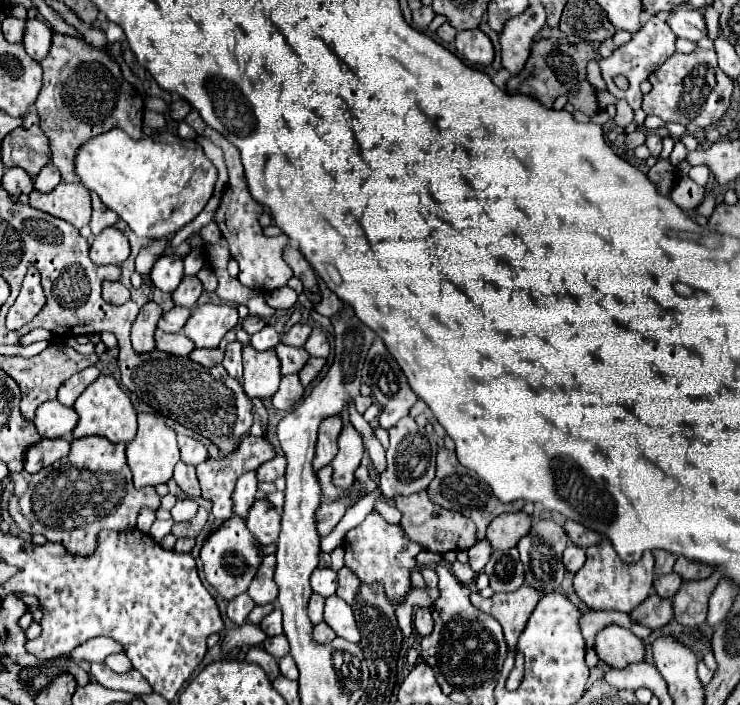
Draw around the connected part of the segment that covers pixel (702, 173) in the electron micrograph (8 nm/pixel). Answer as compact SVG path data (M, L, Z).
M691 167L691 171L689 171L689 177L695 181L695 183L699 183L699 185L707 185L709 183L709 179L711 179L711 173L709 173L709 169L707 167Z

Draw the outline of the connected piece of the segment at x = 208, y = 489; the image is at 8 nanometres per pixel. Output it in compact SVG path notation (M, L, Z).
M247 435L243 437L243 443L239 445L239 449L233 453L233 457L225 457L225 459L207 459L203 461L203 465L197 467L197 477L201 483L201 497L213 503L213 515L217 519L229 519L233 517L233 491L235 491L235 483L237 479L251 471L257 469L261 463L269 461L271 457L275 457L275 447L267 437L253 437Z

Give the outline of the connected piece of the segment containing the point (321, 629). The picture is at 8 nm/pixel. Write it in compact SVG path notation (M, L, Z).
M319 623L319 625L315 625L315 629L313 629L313 639L315 639L317 643L331 643L335 637L337 637L335 631L329 629L327 623Z

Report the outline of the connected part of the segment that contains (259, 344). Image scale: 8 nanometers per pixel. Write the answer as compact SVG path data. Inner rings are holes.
M267 325L265 329L261 329L259 333L255 333L251 337L251 345L257 349L257 351L267 351L271 347L275 347L279 343L279 333L275 331L275 327Z

